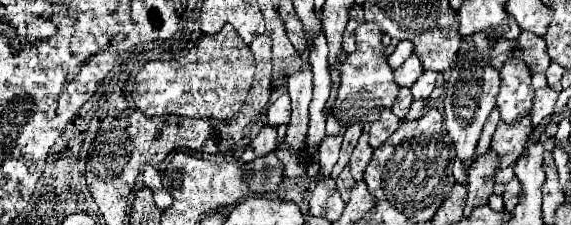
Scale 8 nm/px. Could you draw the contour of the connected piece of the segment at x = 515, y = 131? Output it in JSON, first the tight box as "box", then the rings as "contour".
{"box":[491,114,533,168],"contour":[[[525,114],[511,124],[505,124],[505,122],[497,124],[497,130],[491,140],[491,148],[497,150],[501,158],[501,168],[507,168],[521,156],[531,130],[533,130],[531,114]]]}

